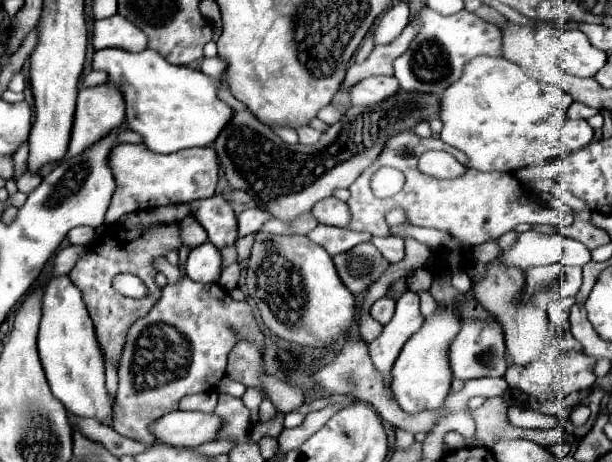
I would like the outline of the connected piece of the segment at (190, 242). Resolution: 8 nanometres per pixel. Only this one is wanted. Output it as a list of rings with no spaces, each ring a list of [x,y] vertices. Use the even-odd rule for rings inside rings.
[[[187,215],[179,223],[179,237],[181,237],[181,245],[187,247],[189,251],[207,241],[207,233],[203,231],[203,227],[199,227],[197,221],[191,221],[191,215]]]

